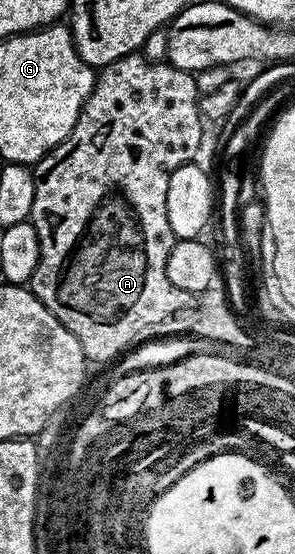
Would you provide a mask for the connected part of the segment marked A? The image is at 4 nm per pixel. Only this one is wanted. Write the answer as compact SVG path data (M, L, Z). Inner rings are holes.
M142 54L117 58L117 62L98 69L95 85L88 94L82 110L79 111L79 117L70 134L33 165L35 193L29 222L37 230L39 257L29 281L29 287L35 293L35 297L55 315L57 322L61 322L61 326L65 326L65 330L69 330L69 334L73 334L73 338L81 342L81 350L87 355L88 361L95 363L96 360L99 364L107 364L110 360L117 359L122 352L127 352L130 348L153 339L154 336L167 336L178 328L188 327L189 320L186 320L183 315L191 307L196 307L197 300L192 293L181 290L178 286L173 286L173 282L169 282L167 273L169 250L175 245L176 238L169 226L167 195L171 172L183 164L192 163L196 159L195 155L198 154L199 147L203 144L205 124L199 111L200 95L192 73L174 68L166 62L146 60Z

